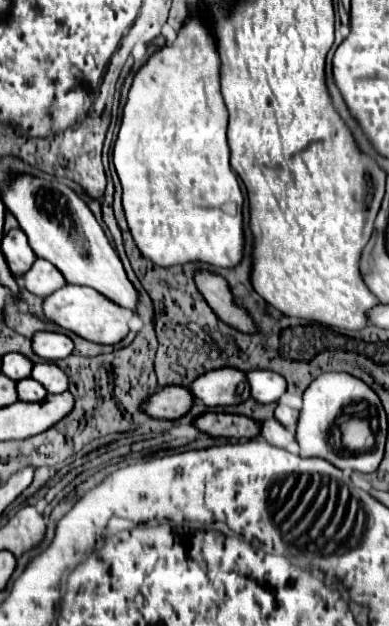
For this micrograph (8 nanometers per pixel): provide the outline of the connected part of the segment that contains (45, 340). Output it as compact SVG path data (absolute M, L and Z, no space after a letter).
M35 333L33 351L47 361L59 361L73 353L73 341L63 333Z

